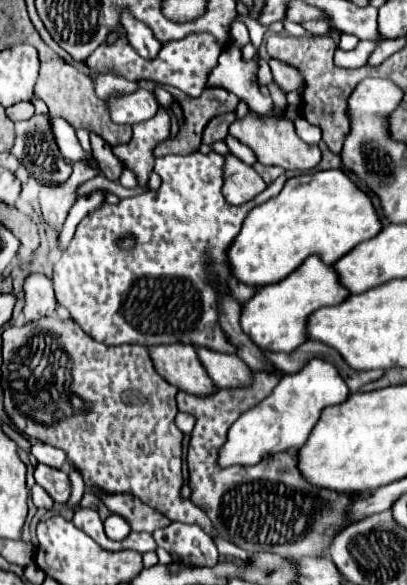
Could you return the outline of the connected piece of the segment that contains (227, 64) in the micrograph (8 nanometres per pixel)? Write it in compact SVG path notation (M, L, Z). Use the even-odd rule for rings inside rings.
M227 45L227 49L221 51L215 69L211 69L211 73L207 75L205 87L227 89L235 93L241 101L245 101L251 111L265 115L265 113L271 113L273 101L261 95L258 71L257 61L245 61L239 47Z

